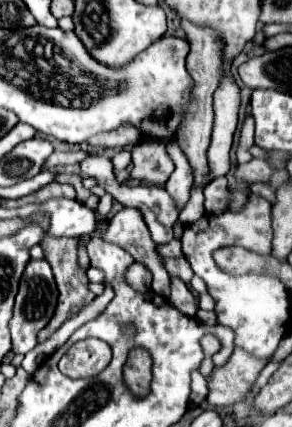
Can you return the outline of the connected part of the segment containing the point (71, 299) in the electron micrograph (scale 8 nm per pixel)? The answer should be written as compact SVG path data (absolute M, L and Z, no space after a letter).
M50 239L50 241L44 241L42 243L44 255L46 255L48 263L52 265L54 279L56 279L56 285L58 285L58 291L60 291L60 297L58 297L58 307L56 307L54 317L38 333L38 343L44 343L68 317L72 317L74 313L78 313L86 303L90 303L94 299L94 295L88 291L88 277L86 277L86 273L78 271L78 265L76 265L76 245L78 245L78 239Z

